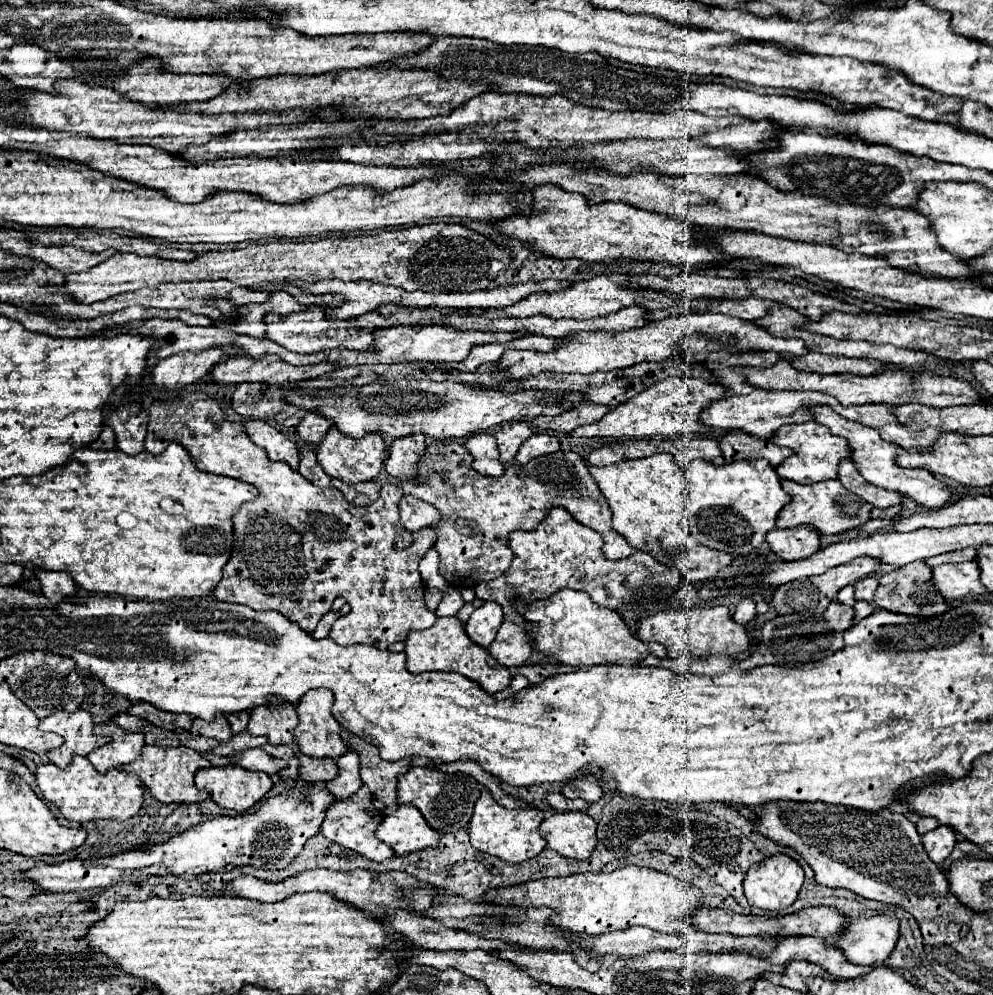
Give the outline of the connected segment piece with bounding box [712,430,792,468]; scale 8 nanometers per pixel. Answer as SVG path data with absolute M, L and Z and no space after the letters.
M740 430L724 434L718 444L720 444L722 456L712 460L718 466L730 464L730 462L736 462L736 460L764 458L776 468L784 458L788 458L792 454L790 448L780 448L780 446L772 444L770 440L760 440L760 438L750 436L746 432L740 432Z

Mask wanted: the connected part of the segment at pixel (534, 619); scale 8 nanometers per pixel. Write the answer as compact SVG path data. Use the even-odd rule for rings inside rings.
M558 590L546 600L530 602L522 618L530 624L528 634L540 652L576 668L598 664L632 666L648 656L648 644L632 636L614 610L594 604L586 592Z

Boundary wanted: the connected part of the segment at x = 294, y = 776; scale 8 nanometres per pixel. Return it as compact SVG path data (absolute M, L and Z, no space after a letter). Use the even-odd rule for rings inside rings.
M292 756L288 760L288 768L282 770L278 776L280 776L280 780L294 780L294 782L298 782L298 760L296 760L296 756Z

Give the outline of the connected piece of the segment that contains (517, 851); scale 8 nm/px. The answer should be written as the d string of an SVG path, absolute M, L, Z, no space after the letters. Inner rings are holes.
M484 790L474 806L474 816L470 820L470 842L476 850L492 854L500 860L520 864L524 860L530 860L538 852L546 848L546 840L540 836L540 822L544 820L544 812L538 808L516 808L508 810L496 804L492 794Z

